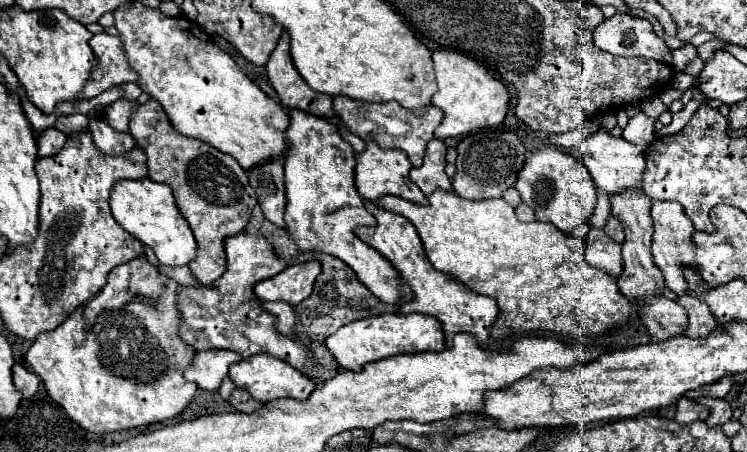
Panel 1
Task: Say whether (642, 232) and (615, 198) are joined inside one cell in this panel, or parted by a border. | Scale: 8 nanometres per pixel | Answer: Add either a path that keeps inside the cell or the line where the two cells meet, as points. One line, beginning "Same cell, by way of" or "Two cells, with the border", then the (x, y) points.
Same cell, by way of (640, 232)

